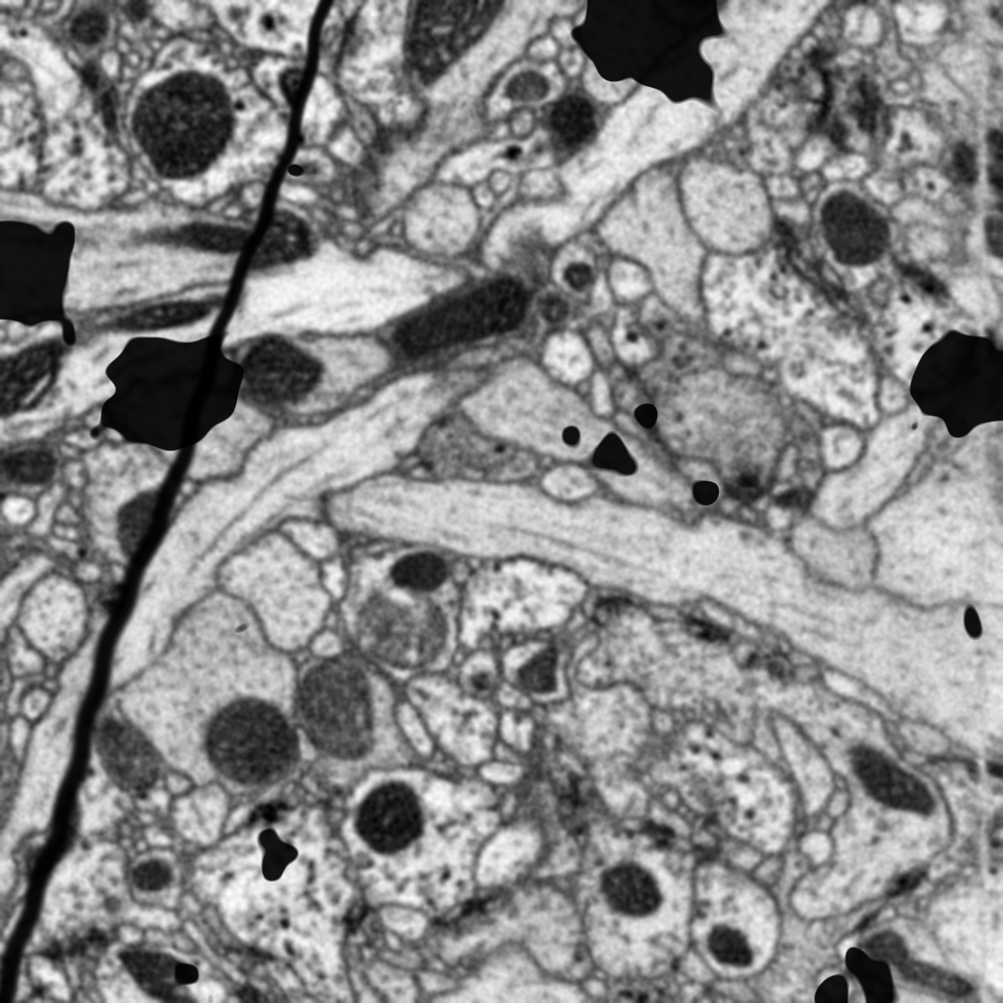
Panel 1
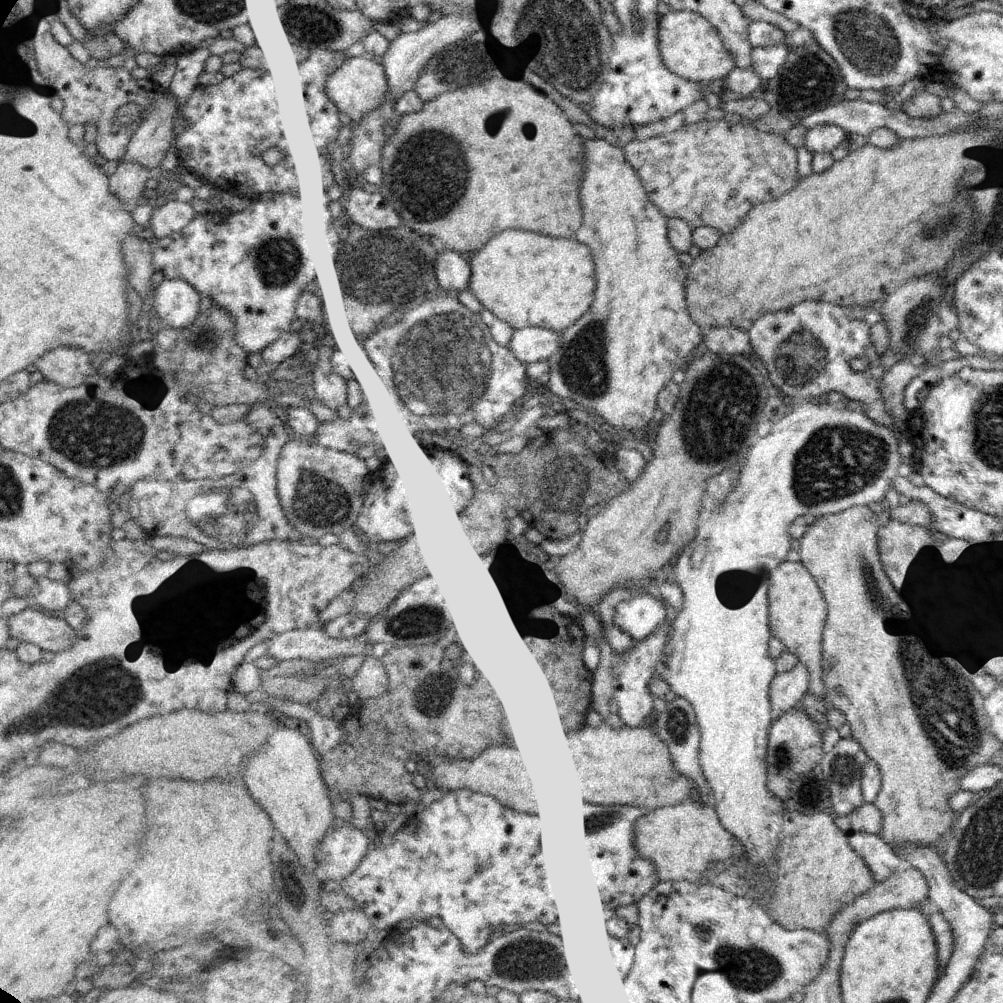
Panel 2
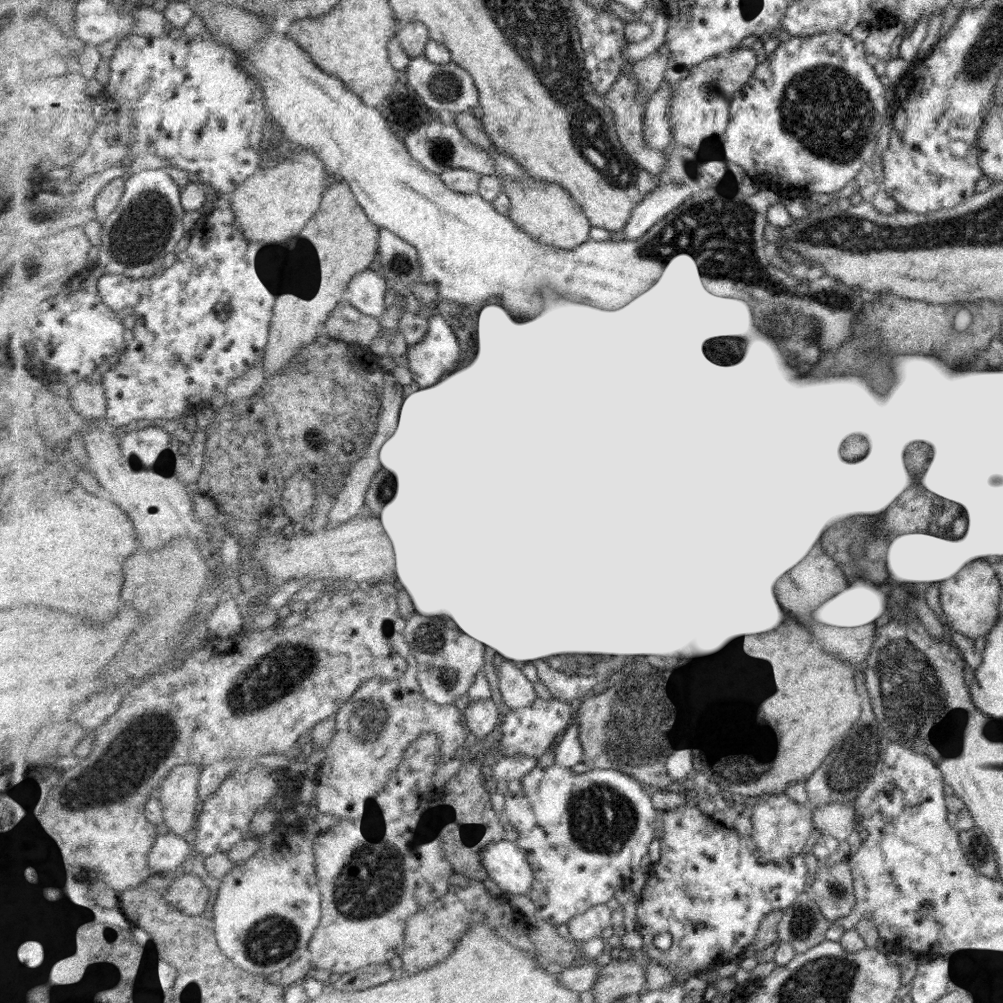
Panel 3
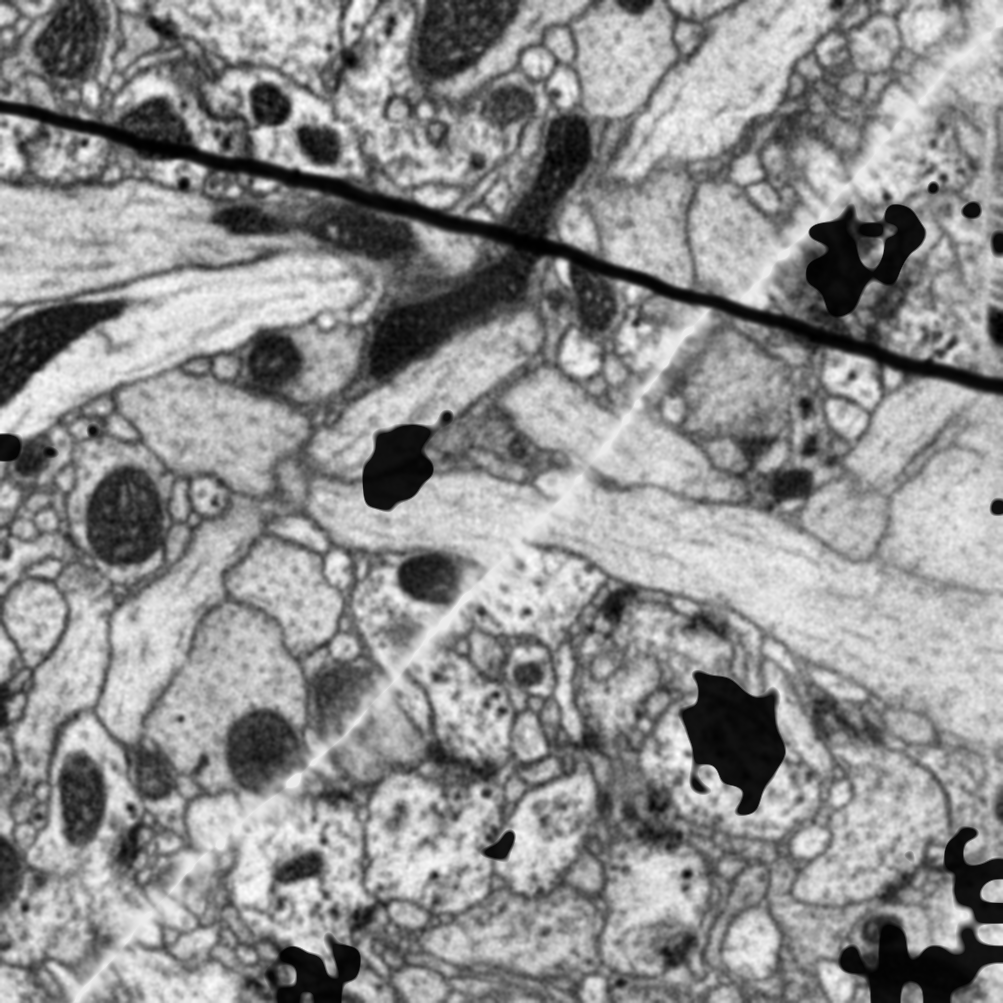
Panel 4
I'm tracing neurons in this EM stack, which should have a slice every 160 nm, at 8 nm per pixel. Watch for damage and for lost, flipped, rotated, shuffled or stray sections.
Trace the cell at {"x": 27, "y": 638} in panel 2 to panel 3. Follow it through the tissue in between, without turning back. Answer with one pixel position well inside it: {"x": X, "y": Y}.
{"x": 178, "y": 793}

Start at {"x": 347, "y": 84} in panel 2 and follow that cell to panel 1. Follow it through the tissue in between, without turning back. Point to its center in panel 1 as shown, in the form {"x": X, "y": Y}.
{"x": 197, "y": 818}

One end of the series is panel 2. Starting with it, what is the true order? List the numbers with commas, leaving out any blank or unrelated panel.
2, 3, 1, 4

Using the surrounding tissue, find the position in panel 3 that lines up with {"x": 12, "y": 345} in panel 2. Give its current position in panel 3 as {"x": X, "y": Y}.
{"x": 401, "y": 989}

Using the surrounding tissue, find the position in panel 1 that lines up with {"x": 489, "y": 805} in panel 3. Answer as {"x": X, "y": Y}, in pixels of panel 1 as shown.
{"x": 507, "y": 803}

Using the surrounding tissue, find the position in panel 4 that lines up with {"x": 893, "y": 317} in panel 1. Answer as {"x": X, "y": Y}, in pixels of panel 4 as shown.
{"x": 895, "y": 332}

